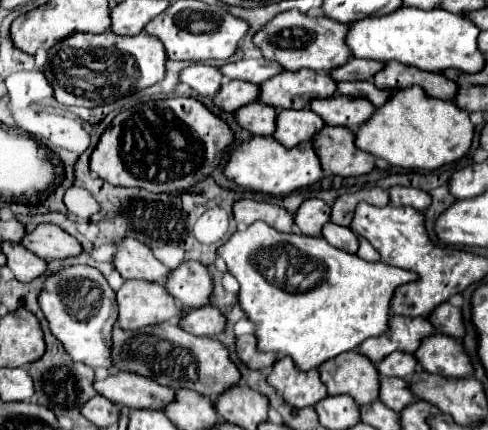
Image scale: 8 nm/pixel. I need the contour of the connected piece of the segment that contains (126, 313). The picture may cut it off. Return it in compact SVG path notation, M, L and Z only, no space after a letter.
M126 281L116 297L120 305L118 327L122 331L182 319L186 313L162 285L150 281Z

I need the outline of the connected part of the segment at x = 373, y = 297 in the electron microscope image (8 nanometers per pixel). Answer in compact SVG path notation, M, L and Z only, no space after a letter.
M264 221L238 229L220 249L218 257L224 259L226 269L240 281L240 307L250 321L258 323L258 349L274 351L294 359L296 367L310 371L340 353L356 349L368 337L380 337L388 331L390 301L394 291L418 275L384 263L368 263L358 255L334 249L324 237L308 237L302 233L280 233Z

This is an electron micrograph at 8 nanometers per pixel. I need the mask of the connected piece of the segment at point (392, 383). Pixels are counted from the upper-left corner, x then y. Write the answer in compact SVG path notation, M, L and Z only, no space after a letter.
M382 377L380 379L380 401L394 411L402 411L416 401L416 395L410 391L410 383L400 377Z

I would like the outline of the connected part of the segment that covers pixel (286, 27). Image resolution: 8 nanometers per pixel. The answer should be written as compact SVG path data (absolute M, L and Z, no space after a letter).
M290 9L278 13L262 31L258 31L254 35L254 43L258 49L262 49L266 59L278 61L288 71L298 71L304 67L316 71L332 71L352 59L352 51L346 45L346 35L348 25L344 23L338 23L324 15L308 17L298 9Z

